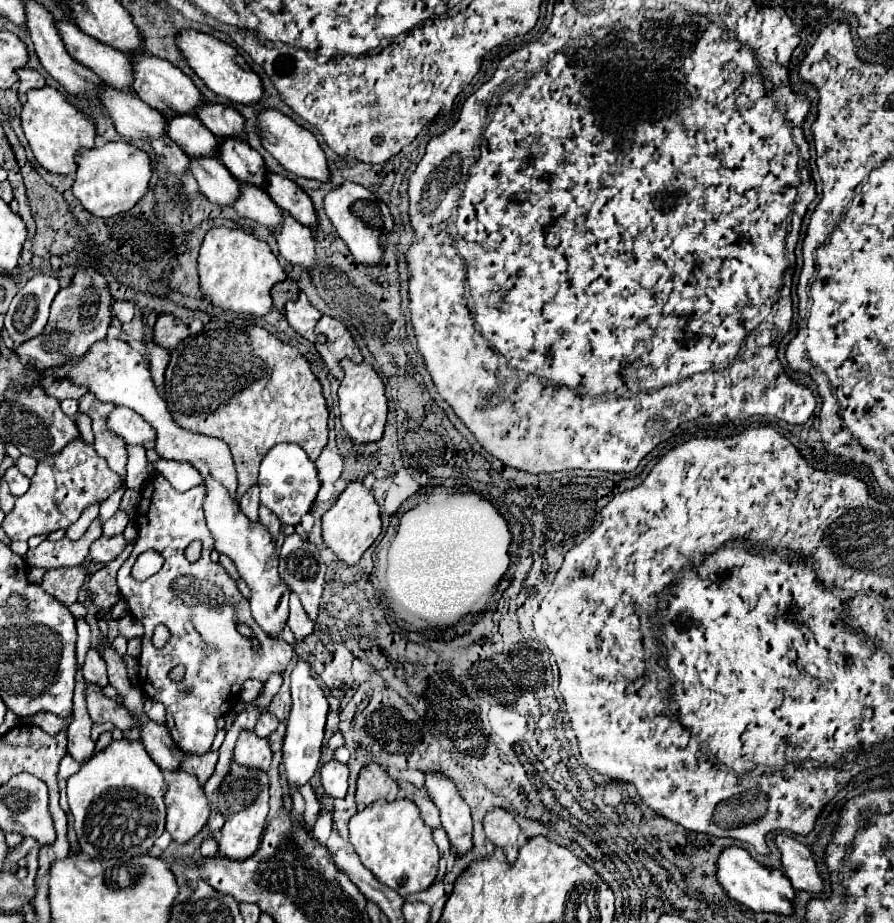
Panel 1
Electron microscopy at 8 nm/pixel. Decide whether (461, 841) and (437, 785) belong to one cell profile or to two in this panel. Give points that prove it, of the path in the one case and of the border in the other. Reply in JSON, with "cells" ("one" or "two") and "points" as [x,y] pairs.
{"cells":"one","points":[[457,841]]}

